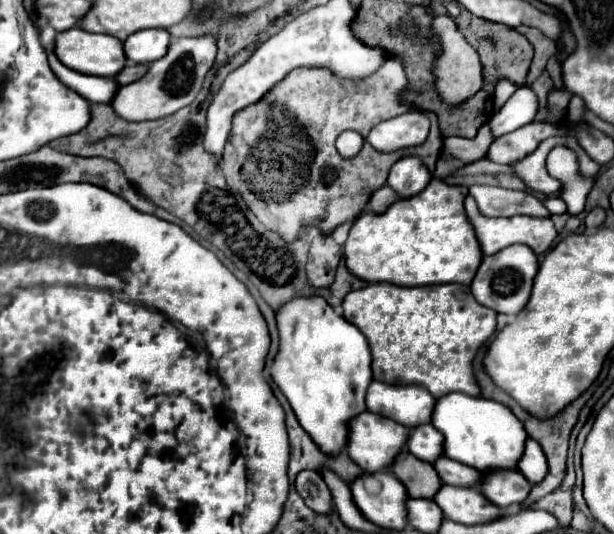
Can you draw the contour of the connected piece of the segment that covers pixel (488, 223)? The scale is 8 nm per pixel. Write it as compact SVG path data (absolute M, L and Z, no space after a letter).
M467 195L467 199L465 199L465 213L467 213L469 223L473 225L473 231L477 235L477 241L481 245L483 255L493 255L493 253L497 253L497 251L501 251L501 249L505 249L509 245L515 245L515 243L523 243L523 245L531 247L539 255L539 253L545 253L551 247L551 243L553 243L553 239L557 235L555 227L549 227L549 219L531 219L531 217L521 217L521 215L511 217L511 219L483 217L479 213L479 209L477 209L471 195Z

